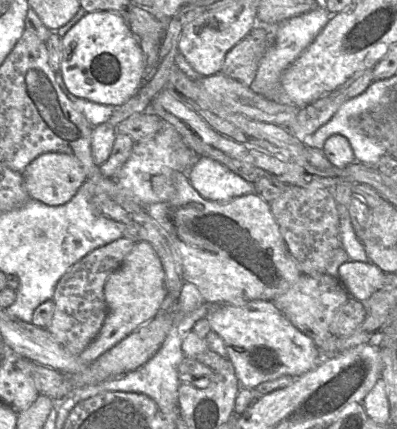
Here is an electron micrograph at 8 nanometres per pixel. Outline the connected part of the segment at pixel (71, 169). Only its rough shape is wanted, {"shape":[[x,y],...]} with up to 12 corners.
{"shape":[[46,152],[23,171],[30,198],[67,203],[85,181],[73,155]]}

